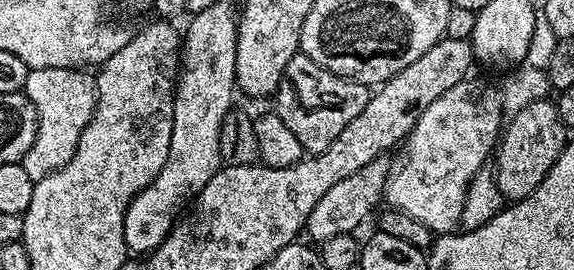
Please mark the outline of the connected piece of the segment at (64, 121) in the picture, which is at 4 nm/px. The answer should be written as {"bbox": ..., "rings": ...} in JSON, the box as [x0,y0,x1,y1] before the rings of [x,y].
{"bbox":[21,68,95,181],"rings":[[[32,68],[27,73],[24,92],[38,112],[38,132],[21,163],[29,178],[37,181],[56,172],[76,152],[77,142],[95,113],[95,76],[78,68]]]}

